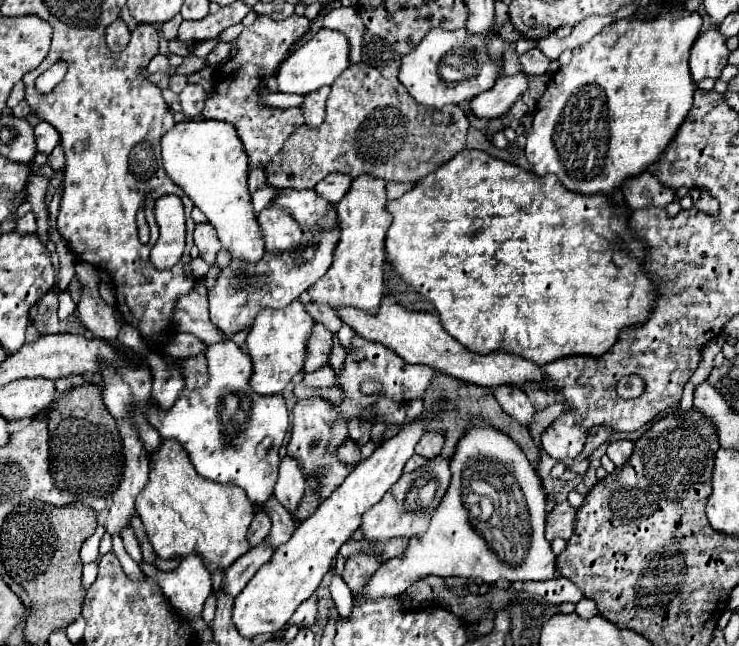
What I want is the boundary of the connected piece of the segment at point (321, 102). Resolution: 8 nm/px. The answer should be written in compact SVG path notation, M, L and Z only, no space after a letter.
M323 86L317 92L307 94L307 98L305 98L305 102L303 102L301 108L305 112L305 124L309 128L319 128L323 124L323 118L325 118L325 102L327 102L329 92L331 92L331 88L329 86Z

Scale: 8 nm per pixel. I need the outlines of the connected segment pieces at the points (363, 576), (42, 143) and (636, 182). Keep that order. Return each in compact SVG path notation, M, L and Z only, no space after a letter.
M355 554L355 556L347 558L343 580L351 588L353 596L361 594L361 588L365 586L365 582L369 580L369 576L381 566L381 562L383 560L375 558L373 554Z
M39 122L35 126L35 140L37 140L37 152L43 152L43 154L51 154L51 150L59 144L57 130L47 122Z
M645 172L645 176L637 176L633 180L627 180L623 186L623 196L627 200L627 204L631 206L631 210L639 210L639 208L665 208L673 198L673 190L665 188L659 184L659 180Z

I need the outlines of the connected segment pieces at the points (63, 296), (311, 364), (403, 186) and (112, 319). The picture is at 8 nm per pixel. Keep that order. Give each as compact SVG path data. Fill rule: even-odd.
M59 290L59 318L67 318L75 310L75 302L67 290Z
M315 324L309 344L307 344L307 360L305 360L303 372L309 374L309 372L315 372L315 370L327 366L331 348L333 348L333 334L325 326Z
M387 182L386 185L386 194L387 200L391 201L397 198L400 198L407 190L410 190L414 186L414 183L411 182Z
M79 262L75 264L75 274L81 282L81 298L75 310L79 320L89 332L93 332L95 338L113 340L113 344L119 344L115 338L121 328L121 320L115 308L107 306L97 292L97 286L101 282L97 268L87 262Z

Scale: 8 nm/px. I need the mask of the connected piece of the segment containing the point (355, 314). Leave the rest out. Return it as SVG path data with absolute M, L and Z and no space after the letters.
M391 296L383 298L381 312L377 312L375 316L365 314L357 308L339 308L337 316L345 324L349 324L359 336L391 348L405 362L429 366L435 372L453 376L453 378L463 380L463 382L477 384L477 386L491 388L491 390L495 390L499 386L521 386L523 388L525 384L545 384L545 386L553 388L553 384L547 380L547 376L541 372L541 368L537 364L523 360L519 356L505 354L505 352L495 352L489 356L475 354L469 348L465 348L463 344L457 344L457 340L453 340L453 336L449 336L449 332L445 332L437 312L405 310Z

